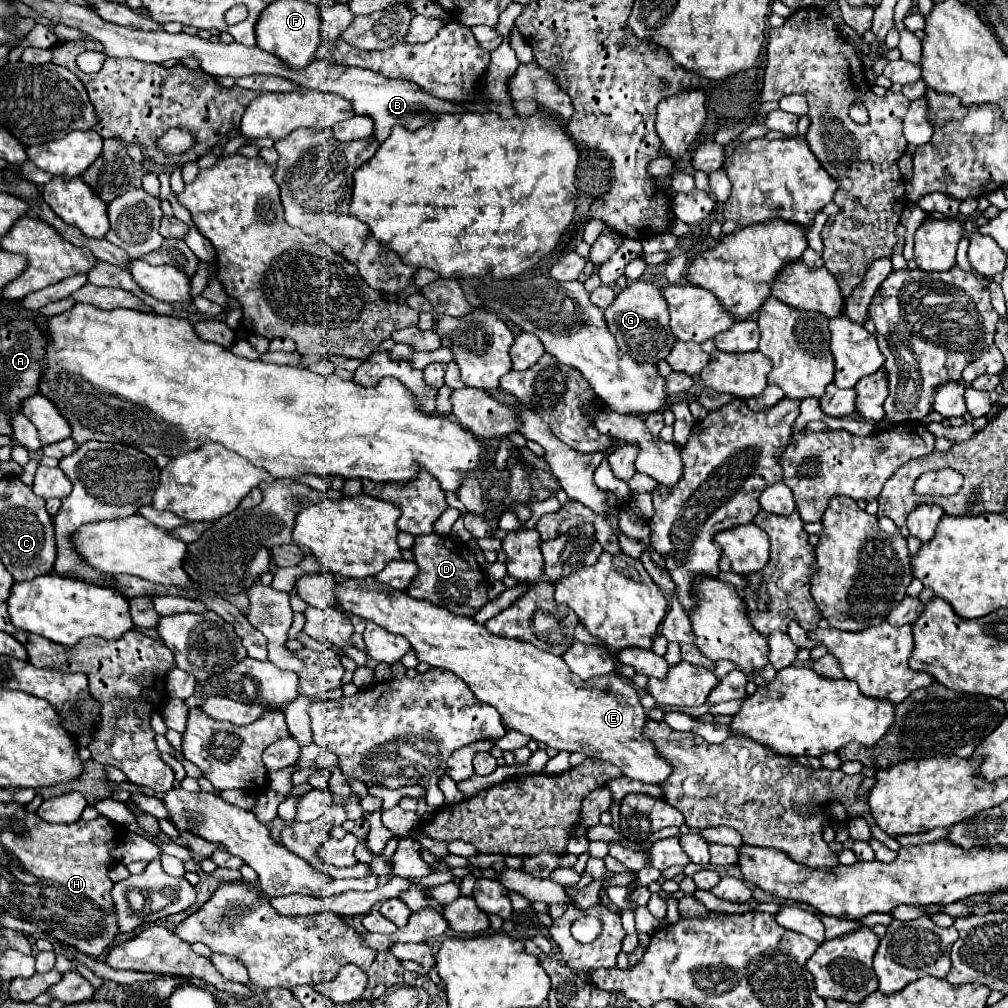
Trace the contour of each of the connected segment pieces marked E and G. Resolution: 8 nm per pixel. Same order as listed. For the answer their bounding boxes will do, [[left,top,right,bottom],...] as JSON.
[[336,576,672,786],[604,280,676,364]]

